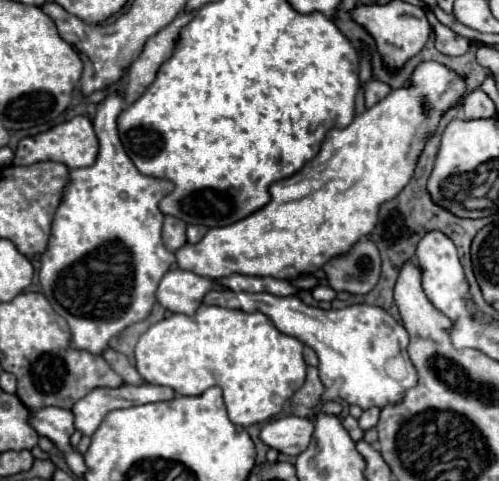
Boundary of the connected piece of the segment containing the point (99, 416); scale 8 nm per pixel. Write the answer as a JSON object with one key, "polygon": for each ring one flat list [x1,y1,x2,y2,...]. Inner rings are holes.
{"polygon":[[123,383,115,389,97,387,73,405,75,429,79,429,83,435,91,437,109,411,143,405,143,403,167,401,167,399,173,399,173,395,175,395,173,389,167,389,161,385,151,385,151,383,141,383,141,385]]}

